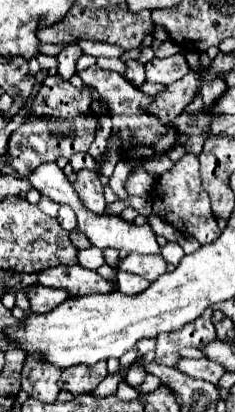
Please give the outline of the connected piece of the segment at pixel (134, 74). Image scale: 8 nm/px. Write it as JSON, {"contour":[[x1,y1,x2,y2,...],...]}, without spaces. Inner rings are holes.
{"contour":[[129,60,127,62,127,78,135,84,135,86,141,86,145,82,145,70,139,62,135,60]]}

